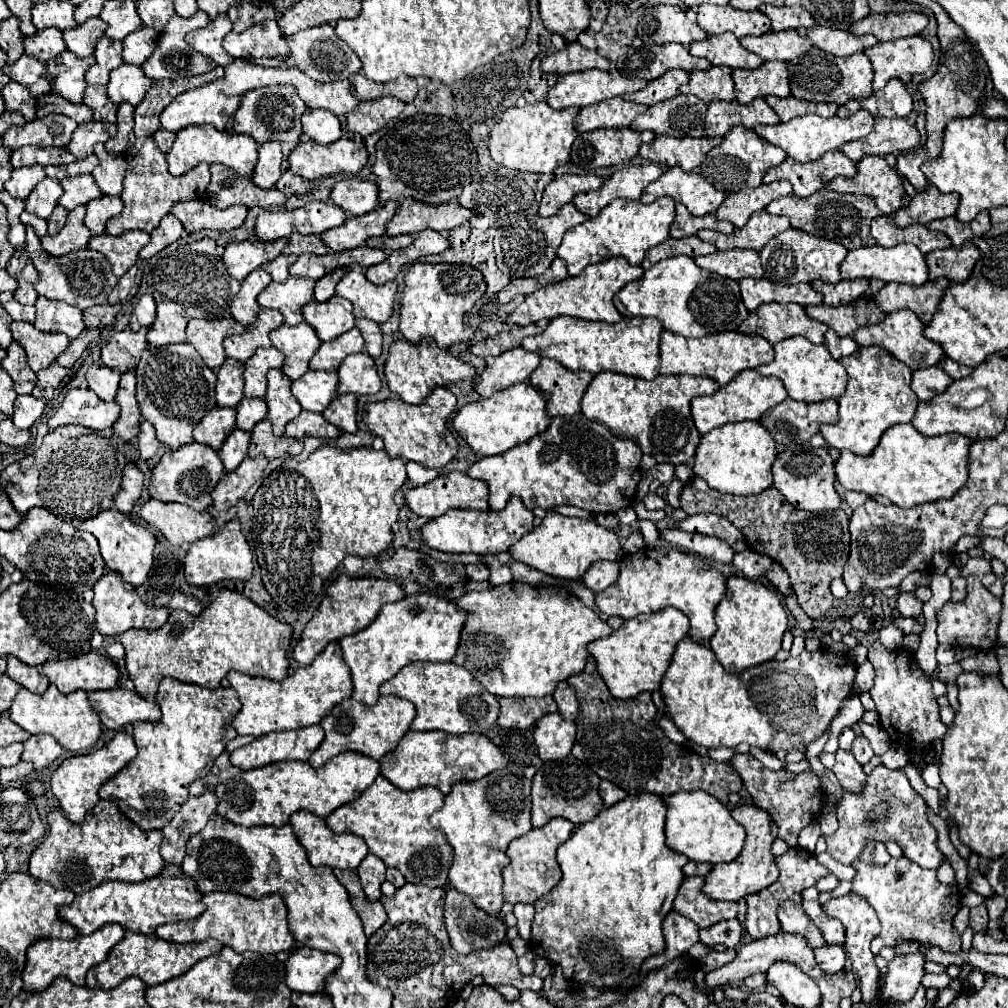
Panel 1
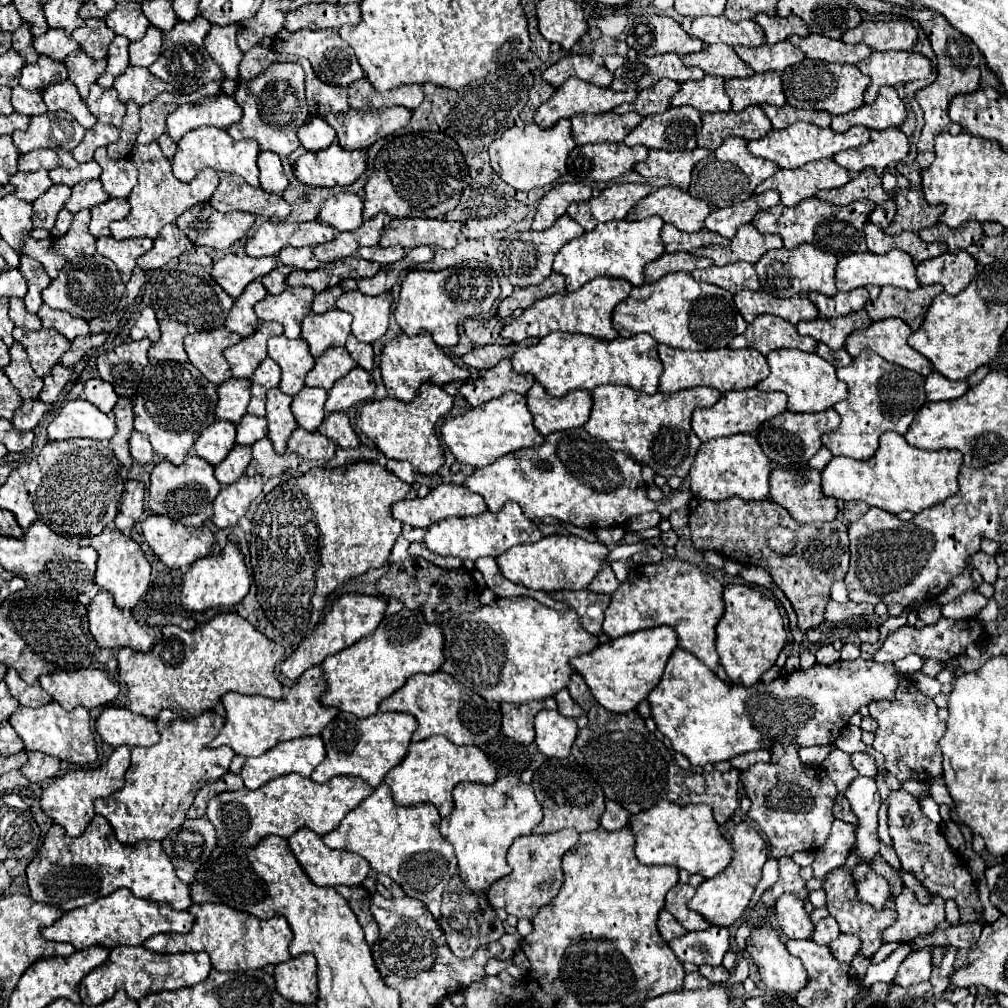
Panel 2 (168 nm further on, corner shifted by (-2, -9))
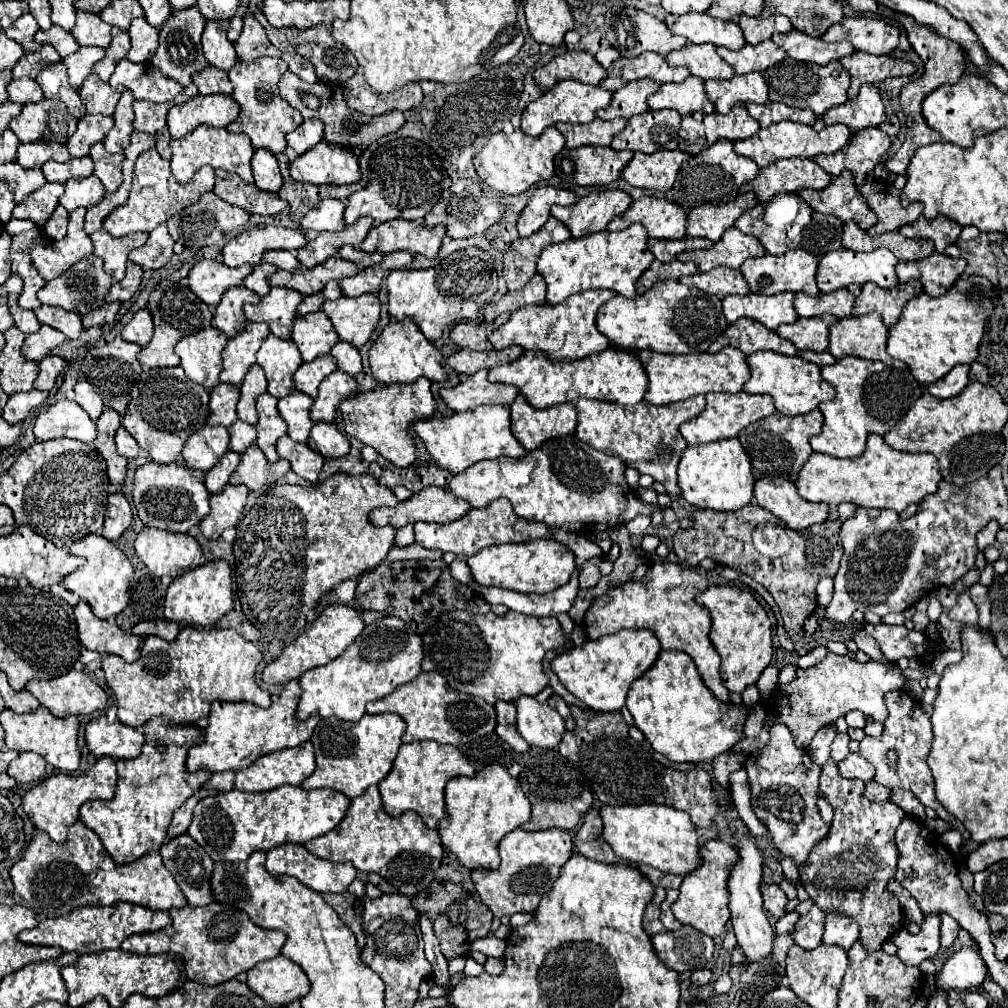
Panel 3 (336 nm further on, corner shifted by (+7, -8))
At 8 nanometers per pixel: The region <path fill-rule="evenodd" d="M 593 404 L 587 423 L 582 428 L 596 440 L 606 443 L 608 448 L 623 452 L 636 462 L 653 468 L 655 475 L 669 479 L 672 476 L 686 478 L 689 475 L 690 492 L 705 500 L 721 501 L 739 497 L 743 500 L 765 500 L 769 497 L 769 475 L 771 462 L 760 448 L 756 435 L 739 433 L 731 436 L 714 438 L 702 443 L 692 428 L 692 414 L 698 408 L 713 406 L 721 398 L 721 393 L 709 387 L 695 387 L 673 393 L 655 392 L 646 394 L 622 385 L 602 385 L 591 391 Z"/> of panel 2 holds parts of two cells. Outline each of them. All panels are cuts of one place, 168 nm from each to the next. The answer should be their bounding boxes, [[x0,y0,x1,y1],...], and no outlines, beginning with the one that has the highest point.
[[582,384,721,479],[689,433,771,501]]

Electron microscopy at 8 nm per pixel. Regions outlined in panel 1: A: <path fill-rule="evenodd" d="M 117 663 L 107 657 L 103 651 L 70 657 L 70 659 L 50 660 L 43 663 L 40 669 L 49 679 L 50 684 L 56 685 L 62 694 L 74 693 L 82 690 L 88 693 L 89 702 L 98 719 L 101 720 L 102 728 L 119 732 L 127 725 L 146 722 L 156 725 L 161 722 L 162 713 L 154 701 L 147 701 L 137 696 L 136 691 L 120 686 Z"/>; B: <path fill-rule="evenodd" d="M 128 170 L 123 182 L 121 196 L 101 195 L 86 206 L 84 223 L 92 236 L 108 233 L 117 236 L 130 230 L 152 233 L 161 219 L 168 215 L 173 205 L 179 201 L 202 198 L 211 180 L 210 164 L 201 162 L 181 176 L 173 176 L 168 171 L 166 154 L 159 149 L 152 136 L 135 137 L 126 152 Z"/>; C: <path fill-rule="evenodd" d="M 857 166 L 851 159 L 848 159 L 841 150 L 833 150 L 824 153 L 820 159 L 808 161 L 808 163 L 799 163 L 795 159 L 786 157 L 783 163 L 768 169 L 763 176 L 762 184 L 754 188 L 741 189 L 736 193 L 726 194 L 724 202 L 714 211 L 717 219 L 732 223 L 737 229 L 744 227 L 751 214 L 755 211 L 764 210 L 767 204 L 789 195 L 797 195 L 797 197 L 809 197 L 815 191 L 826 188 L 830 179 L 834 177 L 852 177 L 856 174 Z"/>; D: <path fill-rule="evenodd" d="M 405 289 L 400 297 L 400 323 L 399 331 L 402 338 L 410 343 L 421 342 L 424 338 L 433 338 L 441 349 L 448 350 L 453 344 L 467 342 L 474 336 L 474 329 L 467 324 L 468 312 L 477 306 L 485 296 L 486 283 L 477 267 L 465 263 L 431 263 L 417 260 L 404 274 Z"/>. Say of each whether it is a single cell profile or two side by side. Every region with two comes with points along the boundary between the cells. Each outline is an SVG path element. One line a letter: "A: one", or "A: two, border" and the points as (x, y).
A: two, border (119, 686), (94, 690), (88, 694)
B: two, border (120, 196), (123, 207), (106, 222), (106, 231)
C: two, border (762, 184), (777, 179), (784, 179), (791, 187), (792, 193)
D: one

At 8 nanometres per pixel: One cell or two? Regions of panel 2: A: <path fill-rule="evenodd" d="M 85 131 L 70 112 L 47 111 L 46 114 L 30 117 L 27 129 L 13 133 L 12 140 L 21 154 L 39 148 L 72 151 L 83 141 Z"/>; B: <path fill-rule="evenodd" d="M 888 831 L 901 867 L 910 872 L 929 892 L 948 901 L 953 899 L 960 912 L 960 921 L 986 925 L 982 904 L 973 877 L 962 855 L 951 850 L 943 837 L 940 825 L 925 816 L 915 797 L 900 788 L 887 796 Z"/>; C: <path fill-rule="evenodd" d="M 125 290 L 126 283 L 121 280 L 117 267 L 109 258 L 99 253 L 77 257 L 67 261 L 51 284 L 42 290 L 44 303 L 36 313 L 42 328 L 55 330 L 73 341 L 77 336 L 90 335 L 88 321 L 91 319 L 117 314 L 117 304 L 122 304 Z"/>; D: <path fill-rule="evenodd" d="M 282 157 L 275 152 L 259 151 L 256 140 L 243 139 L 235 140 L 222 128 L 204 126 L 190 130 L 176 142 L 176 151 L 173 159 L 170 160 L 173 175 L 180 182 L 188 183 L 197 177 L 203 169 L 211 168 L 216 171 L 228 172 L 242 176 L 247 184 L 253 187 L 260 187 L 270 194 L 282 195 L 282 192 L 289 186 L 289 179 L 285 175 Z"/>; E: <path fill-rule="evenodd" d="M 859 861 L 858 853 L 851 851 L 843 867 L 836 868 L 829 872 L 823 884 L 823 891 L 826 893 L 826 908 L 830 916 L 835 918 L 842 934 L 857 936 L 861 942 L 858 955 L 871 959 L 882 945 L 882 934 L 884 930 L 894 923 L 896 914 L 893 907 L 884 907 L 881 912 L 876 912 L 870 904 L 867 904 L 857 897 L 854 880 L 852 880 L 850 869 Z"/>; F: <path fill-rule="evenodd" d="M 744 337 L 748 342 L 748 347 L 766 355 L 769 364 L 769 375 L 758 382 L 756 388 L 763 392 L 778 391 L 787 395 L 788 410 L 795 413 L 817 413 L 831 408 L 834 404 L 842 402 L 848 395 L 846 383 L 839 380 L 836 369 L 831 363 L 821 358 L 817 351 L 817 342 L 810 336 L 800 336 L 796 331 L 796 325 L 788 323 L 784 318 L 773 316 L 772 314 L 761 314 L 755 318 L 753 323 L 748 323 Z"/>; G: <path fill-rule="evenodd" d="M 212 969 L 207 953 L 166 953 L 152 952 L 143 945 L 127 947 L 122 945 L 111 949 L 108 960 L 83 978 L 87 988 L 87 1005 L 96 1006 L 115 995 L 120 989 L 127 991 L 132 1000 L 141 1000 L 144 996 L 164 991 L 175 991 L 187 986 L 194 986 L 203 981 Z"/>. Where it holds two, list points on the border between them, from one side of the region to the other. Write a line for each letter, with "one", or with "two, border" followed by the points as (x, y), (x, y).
A: one
B: one
C: two, border (44, 303), (54, 309), (67, 311), (73, 316), (79, 316), (87, 321)
D: two, border (260, 151), (257, 154), (256, 160), (260, 186)
E: one
F: two, border (815, 352), (805, 352), (797, 348), (780, 348), (765, 354)
G: one

